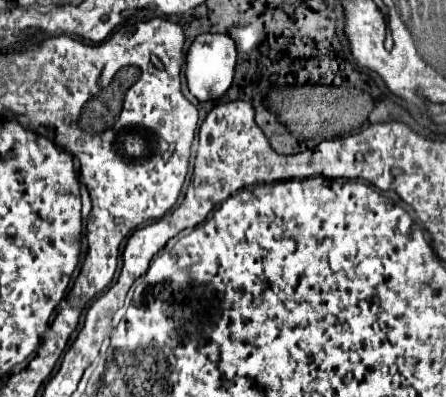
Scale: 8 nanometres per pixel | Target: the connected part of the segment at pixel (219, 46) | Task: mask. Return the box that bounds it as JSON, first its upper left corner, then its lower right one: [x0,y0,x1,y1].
[185,33,237,103]

